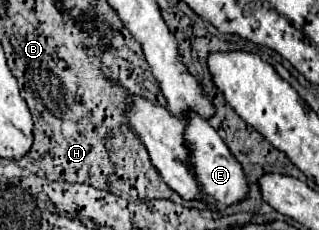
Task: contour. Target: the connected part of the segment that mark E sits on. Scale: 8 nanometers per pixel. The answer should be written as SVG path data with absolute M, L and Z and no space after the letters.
M188 113L186 117L186 143L192 149L190 159L204 195L212 197L220 205L234 205L248 197L248 179L242 165L236 161L236 157L232 157L230 149L224 145L220 135L208 125L208 121L196 117L194 113Z

